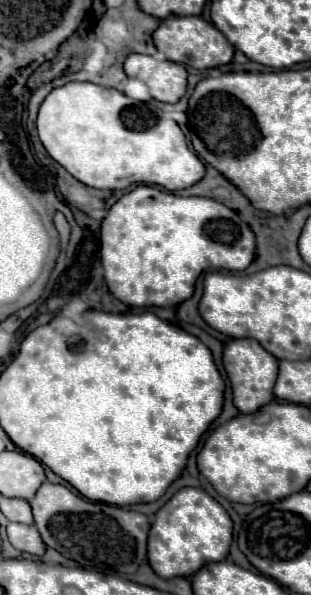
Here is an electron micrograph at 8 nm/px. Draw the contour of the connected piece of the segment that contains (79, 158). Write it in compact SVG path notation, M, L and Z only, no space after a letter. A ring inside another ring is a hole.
M67 82L53 88L39 106L37 134L47 154L73 178L91 188L125 190L131 184L157 184L169 192L175 192L193 186L205 176L203 162L193 150L189 150L177 122L167 120L161 114L153 114L147 104L125 96L115 88L105 88L91 82Z

